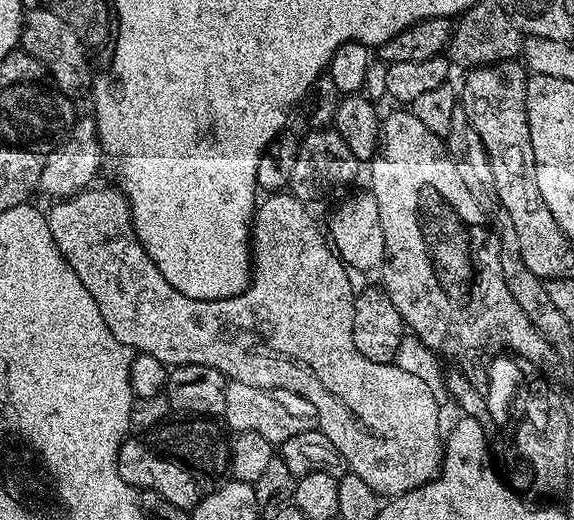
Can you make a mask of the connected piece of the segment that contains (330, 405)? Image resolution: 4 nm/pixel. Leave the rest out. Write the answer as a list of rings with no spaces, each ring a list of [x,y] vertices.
[[[91,186],[84,189],[83,192],[77,192],[75,196],[59,199],[55,203],[58,205],[51,212],[48,212],[48,219],[54,245],[58,247],[63,258],[74,268],[80,282],[84,282],[84,290],[88,290],[88,294],[96,302],[104,322],[108,322],[108,330],[112,330],[112,334],[116,334],[116,338],[125,348],[131,349],[135,353],[143,352],[148,354],[167,366],[180,364],[212,366],[212,370],[220,370],[226,375],[227,381],[244,382],[244,386],[256,386],[267,390],[283,388],[286,392],[295,392],[300,399],[307,400],[314,407],[315,413],[313,412],[313,415],[316,417],[317,427],[329,438],[332,446],[336,446],[336,450],[340,450],[345,467],[351,473],[359,475],[379,497],[393,498],[403,496],[405,492],[411,492],[420,486],[424,486],[438,475],[444,455],[444,440],[440,432],[438,436],[438,400],[434,397],[433,390],[430,389],[433,388],[431,381],[415,378],[413,374],[407,374],[405,370],[400,370],[400,366],[393,362],[389,364],[372,362],[368,358],[364,358],[364,354],[360,354],[356,350],[356,342],[352,342],[352,310],[354,309],[356,289],[350,285],[350,272],[341,257],[328,243],[327,233],[323,229],[321,232],[318,229],[317,222],[310,217],[310,212],[306,209],[309,207],[303,201],[297,200],[286,190],[267,195],[265,197],[266,201],[263,199],[257,205],[254,214],[254,223],[252,225],[252,271],[250,284],[246,287],[246,291],[223,300],[197,300],[180,294],[180,290],[173,288],[168,282],[168,278],[164,278],[164,274],[160,274],[160,270],[156,270],[152,258],[148,258],[144,246],[136,238],[134,223],[130,217],[130,204],[126,201],[126,195],[118,191],[117,187],[114,186],[109,186],[110,188],[98,187]]]

